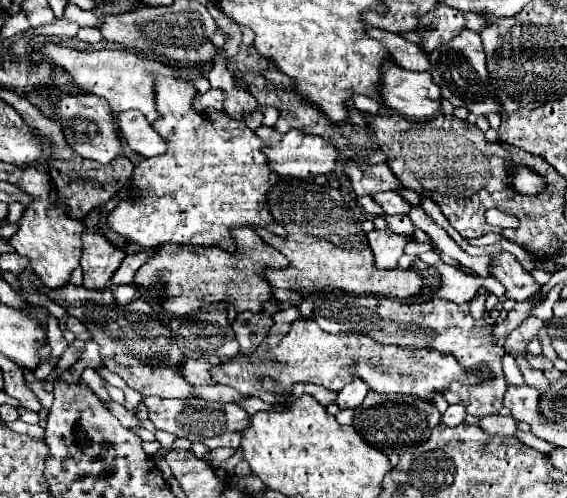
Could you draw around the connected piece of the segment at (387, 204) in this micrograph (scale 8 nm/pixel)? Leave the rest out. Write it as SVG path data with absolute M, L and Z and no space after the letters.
M378 192L378 196L372 196L374 200L378 200L384 208L386 214L410 214L410 202L406 202L398 192Z

